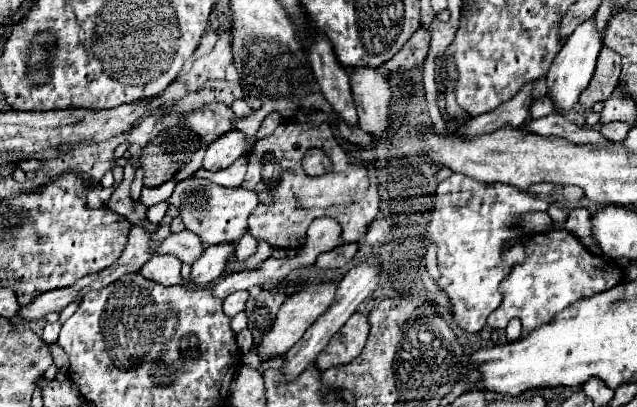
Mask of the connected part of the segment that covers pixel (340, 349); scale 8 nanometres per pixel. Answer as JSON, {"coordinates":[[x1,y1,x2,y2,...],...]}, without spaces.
{"coordinates":[[356,312,348,318,348,322,332,336,332,340,328,342,328,346,320,352,320,356,316,358,316,368,320,372,338,366,338,364,346,364,352,362,364,348,366,338,368,338,368,320,364,314]]}

